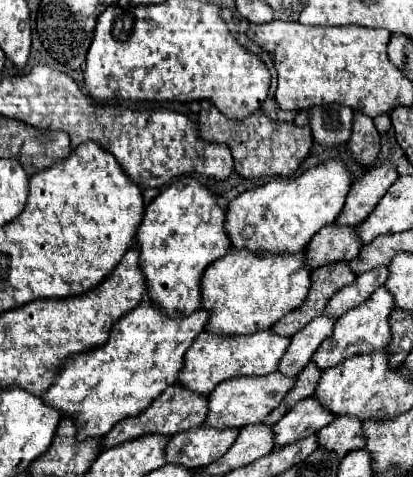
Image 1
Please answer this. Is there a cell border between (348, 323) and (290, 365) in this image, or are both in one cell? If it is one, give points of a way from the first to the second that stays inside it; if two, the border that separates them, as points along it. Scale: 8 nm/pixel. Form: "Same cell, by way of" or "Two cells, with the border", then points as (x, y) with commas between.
Two cells, with the border (312, 360), (318, 347), (328, 337), (332, 336), (337, 318)

